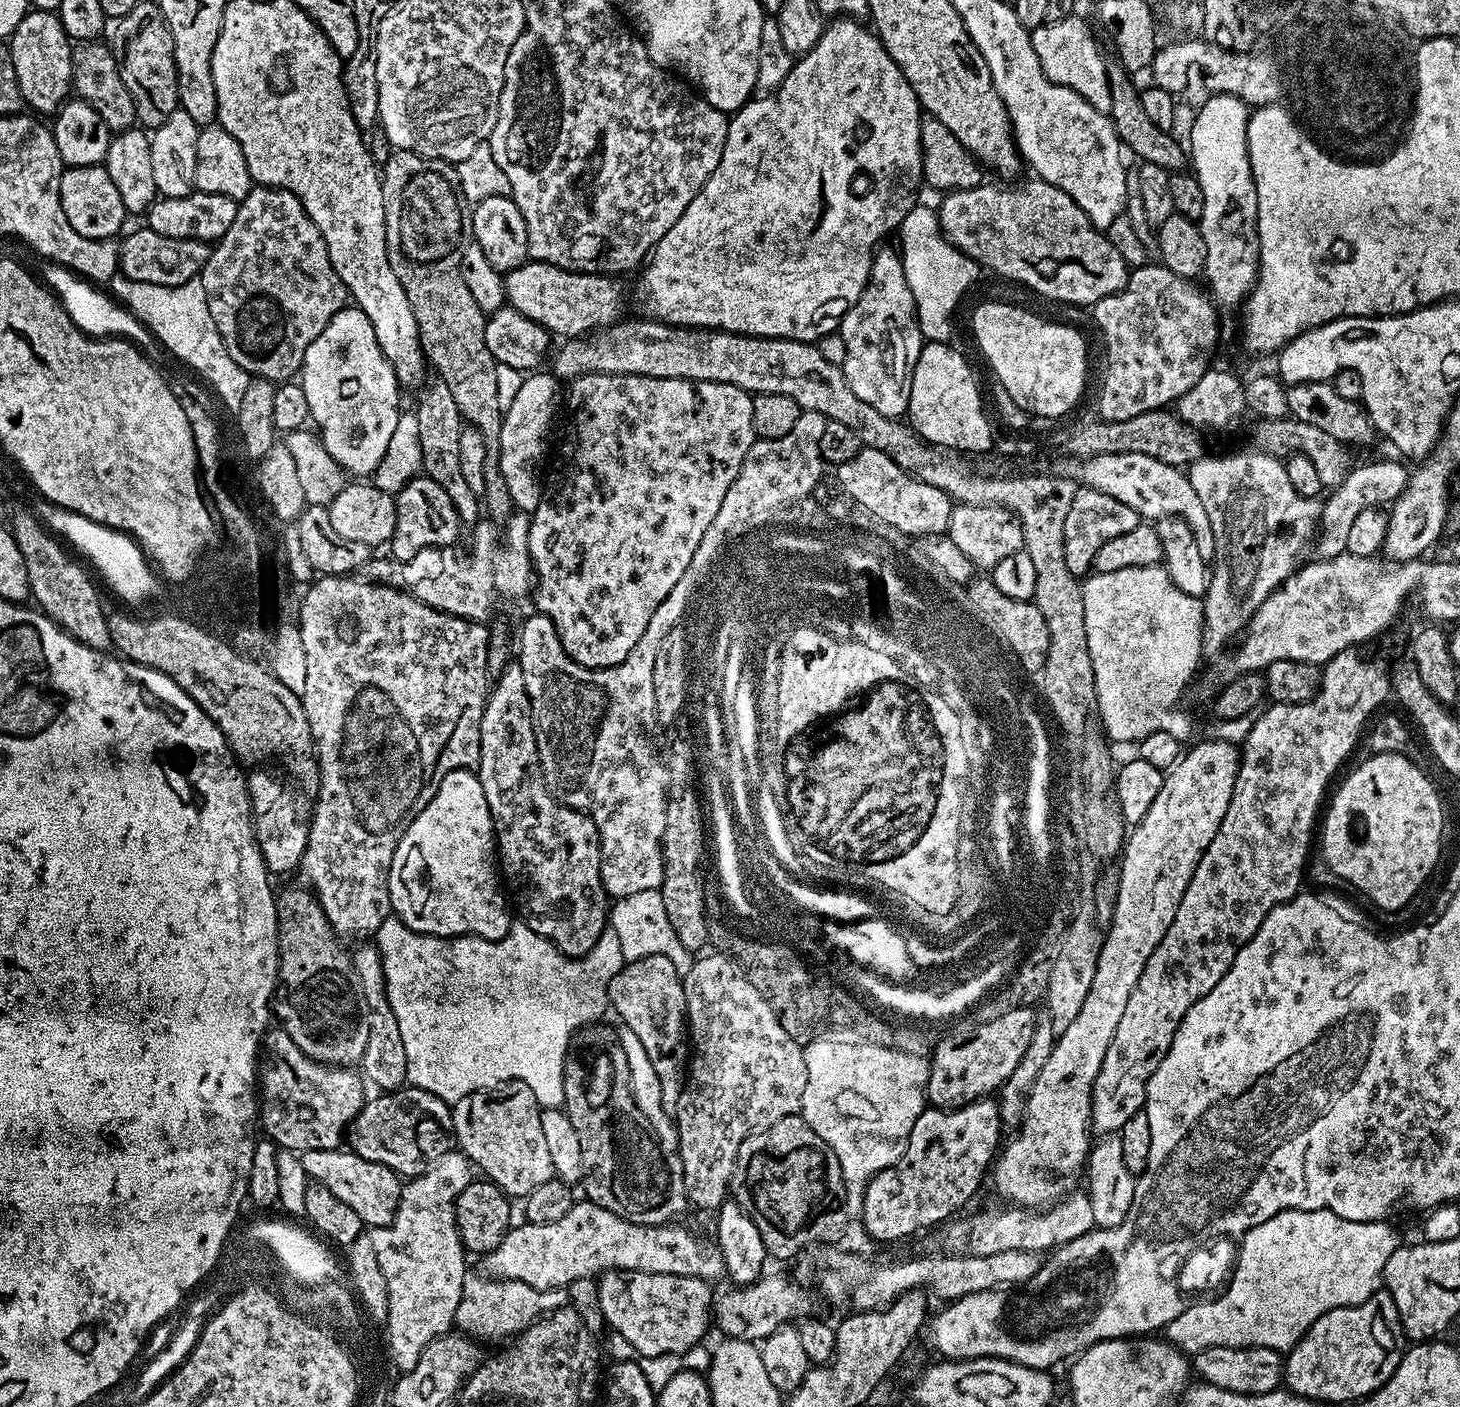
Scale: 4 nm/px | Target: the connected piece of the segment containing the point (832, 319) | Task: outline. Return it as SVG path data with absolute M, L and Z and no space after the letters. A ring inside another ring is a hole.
M836 18L825 27L824 33L809 52L805 52L793 63L786 82L778 86L776 92L757 95L734 113L728 121L726 146L714 174L694 194L694 202L686 206L682 218L662 234L662 238L652 247L644 273L640 276L640 300L649 317L665 324L706 328L721 332L741 332L743 336L774 336L782 340L806 340L817 342L823 336L835 333L840 319L858 302L862 290L868 284L872 258L880 239L888 231L899 229L912 208L917 207L916 191L922 188L924 167L922 166L922 142L920 141L920 121L922 109L920 99L914 94L910 82L902 70L884 49L884 43L871 27L863 28L856 18Z

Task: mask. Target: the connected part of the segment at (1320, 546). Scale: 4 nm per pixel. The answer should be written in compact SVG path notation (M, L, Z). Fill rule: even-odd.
M1378 460L1364 464L1358 468L1353 467L1344 483L1336 489L1333 489L1327 496L1328 500L1324 500L1321 505L1320 519L1318 521L1319 527L1324 527L1320 532L1320 541L1316 544L1316 556L1321 560L1333 560L1336 556L1343 556L1347 553L1348 547L1346 541L1348 532L1352 527L1352 523L1358 518L1362 510L1366 508L1373 508L1379 506L1386 506L1391 504L1402 494L1402 490L1408 484L1408 477L1410 475L1409 469L1404 468L1400 463L1394 460Z

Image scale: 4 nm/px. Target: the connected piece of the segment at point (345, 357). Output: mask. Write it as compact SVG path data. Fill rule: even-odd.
M346 306L330 318L326 328L304 351L298 380L306 390L306 402L310 402L310 420L313 425L316 423L320 427L318 436L323 441L325 450L345 473L353 472L356 475L353 477L356 478L371 477L368 475L375 468L381 467L398 419L396 412L398 385L388 359L378 346L378 338L374 338L374 326L370 326L370 318L366 318L361 308Z

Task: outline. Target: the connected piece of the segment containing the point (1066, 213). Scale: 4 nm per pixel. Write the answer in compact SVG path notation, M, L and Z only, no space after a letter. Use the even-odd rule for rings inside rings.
M1039 178L1031 179L1026 181L1025 184L1016 184L1020 182L996 182L1000 184L982 182L977 188L957 188L949 191L945 195L948 197L941 204L938 204L941 231L956 248L966 253L967 256L975 258L983 267L985 264L986 267L993 268L998 275L1009 276L1010 279L1017 280L1018 283L1025 284L1028 288L1033 288L1038 295L1045 296L1048 300L1061 300L1064 304L1088 304L1088 306L1094 306L1102 298L1121 292L1128 281L1130 269L1128 263L1122 258L1122 254L1118 254L1118 250L1114 250L1114 246L1108 241L1107 235L1101 229L1092 225L1090 218L1082 210L1082 206L1078 206L1078 202L1074 202L1074 198L1070 198L1070 194L1066 194L1066 190L1062 190L1058 186Z

